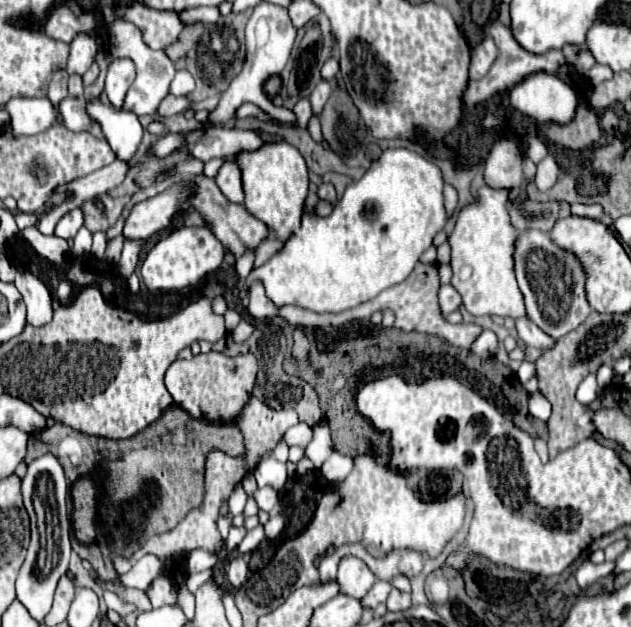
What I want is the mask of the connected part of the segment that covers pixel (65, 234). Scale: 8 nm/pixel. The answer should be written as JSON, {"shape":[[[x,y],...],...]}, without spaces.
{"shape":[[[72,209],[72,211],[68,211],[68,213],[56,223],[56,233],[54,233],[54,235],[60,237],[60,239],[70,241],[70,239],[74,239],[74,235],[78,233],[80,225],[84,225],[82,211],[80,211],[80,209]]]}

